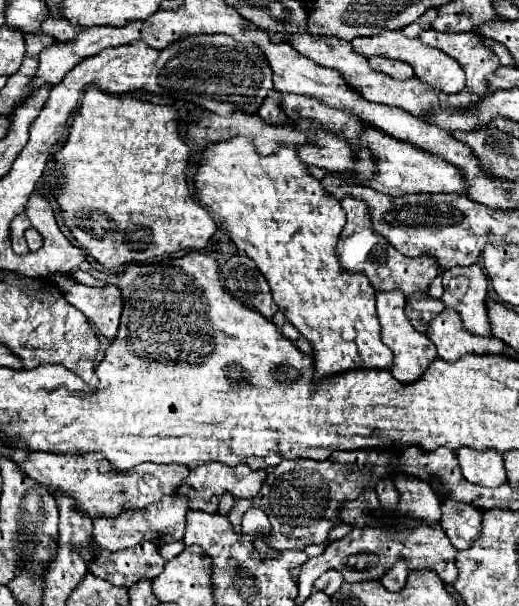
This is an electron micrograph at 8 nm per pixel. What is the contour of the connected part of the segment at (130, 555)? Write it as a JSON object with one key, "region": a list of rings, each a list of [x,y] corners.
{"region":[[[90,539],[82,547],[78,547],[78,551],[80,551],[80,557],[84,559],[84,563],[92,575],[96,575],[104,581],[110,581],[116,587],[132,587],[134,583],[138,583],[142,579],[152,581],[160,575],[160,571],[164,571],[164,563],[166,563],[162,559],[162,555],[158,553],[158,547],[154,543],[148,543],[148,541],[144,541],[132,549],[112,553],[112,551],[104,551],[102,547],[96,547],[96,541]]]}

